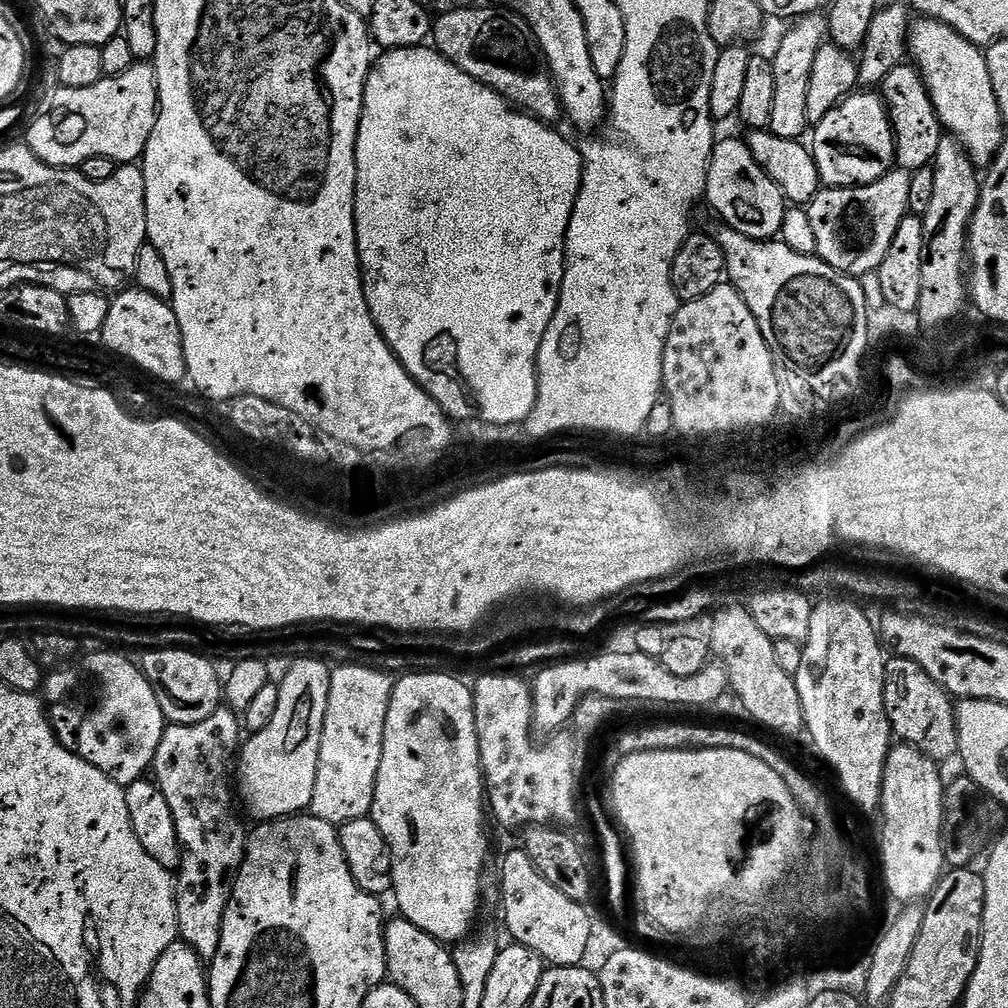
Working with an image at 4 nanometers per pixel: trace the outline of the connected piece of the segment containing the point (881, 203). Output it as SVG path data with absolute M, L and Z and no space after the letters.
M893 170L878 178L878 182L870 182L857 188L821 187L818 195L806 206L810 227L814 230L816 255L825 260L834 270L847 276L862 277L871 272L879 272L882 258L886 258L886 250L890 250L890 242L894 242L894 234L898 234L898 226L902 218L909 215L911 175L903 170Z

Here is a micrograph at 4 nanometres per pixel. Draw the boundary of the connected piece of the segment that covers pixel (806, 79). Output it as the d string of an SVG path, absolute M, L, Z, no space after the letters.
M823 15L801 16L780 40L776 56L771 57L774 66L774 107L770 110L768 128L778 138L800 140L809 131L806 118L806 93L810 87L810 70L814 66L814 54L826 42L828 22Z

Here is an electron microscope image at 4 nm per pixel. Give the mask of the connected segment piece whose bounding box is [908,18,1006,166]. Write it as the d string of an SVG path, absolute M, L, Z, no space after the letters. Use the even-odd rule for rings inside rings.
M916 18L908 29L908 56L911 63L920 69L920 77L934 102L941 129L956 137L973 164L991 164L1006 136L998 100L990 86L987 55L977 45L962 38L962 34L950 30L950 26L937 20Z

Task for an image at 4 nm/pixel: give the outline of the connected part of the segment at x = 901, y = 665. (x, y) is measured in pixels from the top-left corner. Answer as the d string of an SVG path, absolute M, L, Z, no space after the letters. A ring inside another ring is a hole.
M892 656L884 666L884 705L893 737L910 744L937 762L958 753L958 734L954 719L954 700L934 678L910 658Z

